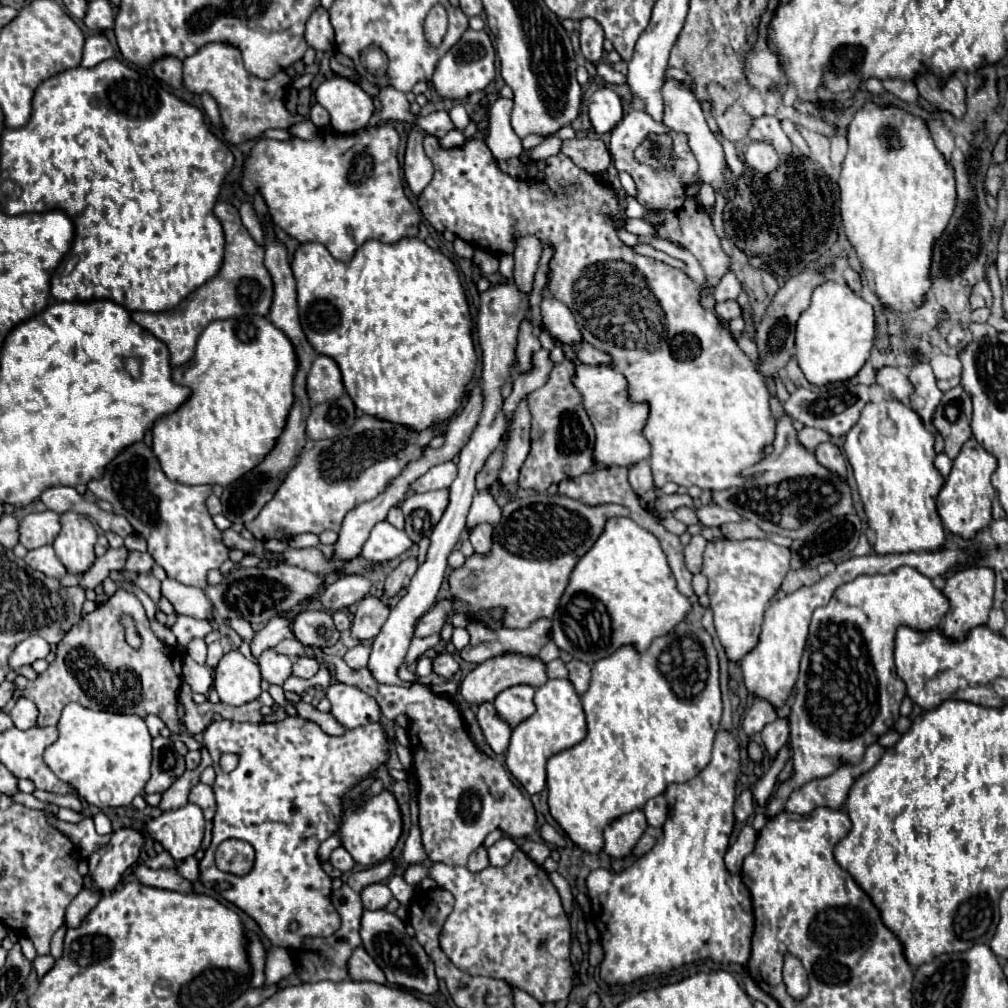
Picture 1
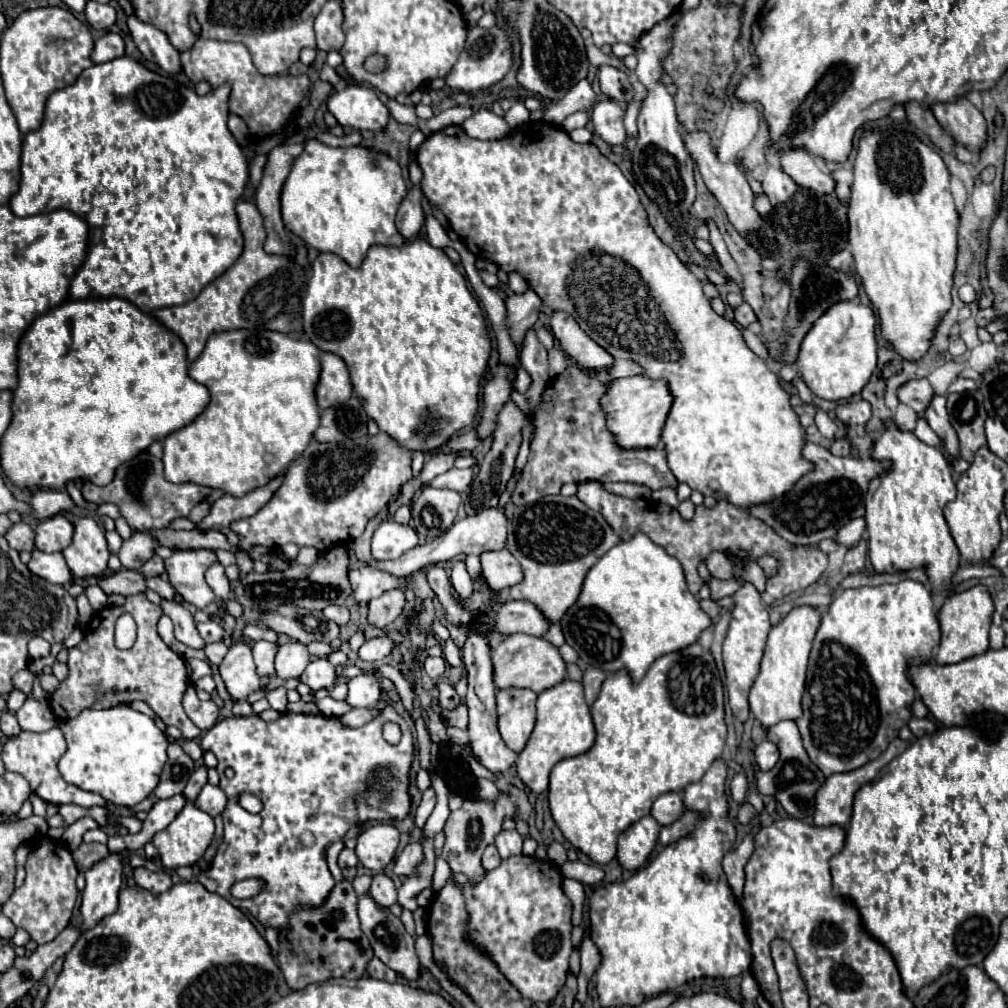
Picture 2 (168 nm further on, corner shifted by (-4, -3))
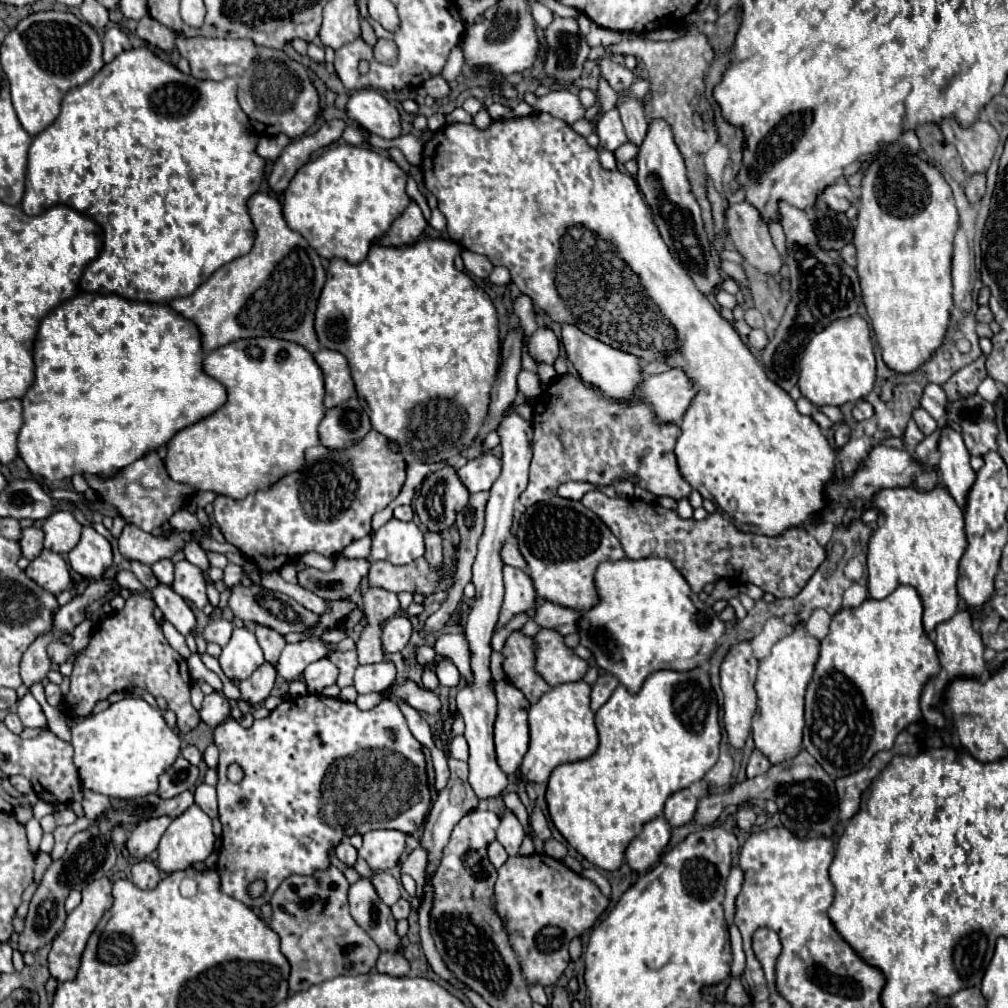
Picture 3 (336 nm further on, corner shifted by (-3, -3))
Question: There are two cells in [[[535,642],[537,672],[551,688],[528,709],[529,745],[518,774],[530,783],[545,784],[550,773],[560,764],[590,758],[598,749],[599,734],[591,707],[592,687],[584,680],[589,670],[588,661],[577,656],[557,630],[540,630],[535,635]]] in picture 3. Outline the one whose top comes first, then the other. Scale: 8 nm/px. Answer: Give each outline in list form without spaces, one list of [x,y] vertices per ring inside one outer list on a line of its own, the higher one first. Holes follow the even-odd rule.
[[[542,629],[535,635],[537,644],[536,669],[551,687],[579,682],[589,670],[587,660],[565,644],[557,630]]]
[[[584,679],[579,682],[560,684],[551,687],[536,704],[530,706],[528,709],[529,745],[518,771],[520,776],[530,783],[545,784],[548,783],[550,773],[560,764],[587,760],[596,752],[599,745],[599,734],[595,723],[595,712],[591,707],[591,690],[592,687]]]

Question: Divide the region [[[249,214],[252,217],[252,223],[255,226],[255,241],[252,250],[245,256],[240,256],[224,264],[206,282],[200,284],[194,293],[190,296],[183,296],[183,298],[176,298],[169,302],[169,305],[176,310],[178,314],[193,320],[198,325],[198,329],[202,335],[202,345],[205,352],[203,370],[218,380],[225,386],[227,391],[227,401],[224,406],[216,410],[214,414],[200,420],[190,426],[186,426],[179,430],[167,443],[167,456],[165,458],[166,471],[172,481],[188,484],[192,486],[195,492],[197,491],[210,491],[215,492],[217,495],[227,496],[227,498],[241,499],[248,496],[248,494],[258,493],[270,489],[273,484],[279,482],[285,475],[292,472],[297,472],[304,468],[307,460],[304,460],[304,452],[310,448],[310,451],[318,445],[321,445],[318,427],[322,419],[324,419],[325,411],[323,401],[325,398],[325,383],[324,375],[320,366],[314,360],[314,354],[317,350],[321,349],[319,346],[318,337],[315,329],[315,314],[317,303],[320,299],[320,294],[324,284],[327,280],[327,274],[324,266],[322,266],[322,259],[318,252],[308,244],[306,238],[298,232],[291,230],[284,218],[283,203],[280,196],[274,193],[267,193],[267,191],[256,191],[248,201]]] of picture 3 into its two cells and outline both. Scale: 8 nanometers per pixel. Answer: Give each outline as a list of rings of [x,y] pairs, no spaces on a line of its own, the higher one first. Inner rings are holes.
[[[256,191],[248,201],[248,209],[255,226],[252,250],[245,256],[224,264],[190,296],[176,298],[169,302],[169,305],[178,314],[193,320],[198,325],[205,355],[230,343],[261,337],[279,338],[300,344],[314,355],[321,349],[316,335],[315,314],[322,288],[327,280],[327,270],[322,266],[322,259],[318,252],[308,244],[306,238],[288,227],[280,196],[267,191]]]
[[[250,338],[230,343],[205,355],[203,370],[225,386],[227,401],[214,414],[179,430],[167,443],[166,471],[172,481],[188,484],[195,492],[210,491],[241,499],[270,489],[285,475],[304,468],[304,452],[321,445],[318,427],[324,419],[324,375],[306,348],[279,338]]]

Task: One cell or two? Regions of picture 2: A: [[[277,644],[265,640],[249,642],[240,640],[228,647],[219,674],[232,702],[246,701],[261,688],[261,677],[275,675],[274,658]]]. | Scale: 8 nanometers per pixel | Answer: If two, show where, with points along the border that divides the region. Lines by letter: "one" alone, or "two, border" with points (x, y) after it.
A: two, border (251, 642), (251, 655), (256, 667), (256, 673), (260, 677)

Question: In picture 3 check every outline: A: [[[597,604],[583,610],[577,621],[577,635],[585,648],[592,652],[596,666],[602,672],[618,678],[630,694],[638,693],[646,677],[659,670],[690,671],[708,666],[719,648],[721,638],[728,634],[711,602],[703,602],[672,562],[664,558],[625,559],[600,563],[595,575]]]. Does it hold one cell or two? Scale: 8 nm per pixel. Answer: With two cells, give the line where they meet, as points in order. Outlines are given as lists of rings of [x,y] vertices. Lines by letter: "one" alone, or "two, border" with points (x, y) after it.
A: one

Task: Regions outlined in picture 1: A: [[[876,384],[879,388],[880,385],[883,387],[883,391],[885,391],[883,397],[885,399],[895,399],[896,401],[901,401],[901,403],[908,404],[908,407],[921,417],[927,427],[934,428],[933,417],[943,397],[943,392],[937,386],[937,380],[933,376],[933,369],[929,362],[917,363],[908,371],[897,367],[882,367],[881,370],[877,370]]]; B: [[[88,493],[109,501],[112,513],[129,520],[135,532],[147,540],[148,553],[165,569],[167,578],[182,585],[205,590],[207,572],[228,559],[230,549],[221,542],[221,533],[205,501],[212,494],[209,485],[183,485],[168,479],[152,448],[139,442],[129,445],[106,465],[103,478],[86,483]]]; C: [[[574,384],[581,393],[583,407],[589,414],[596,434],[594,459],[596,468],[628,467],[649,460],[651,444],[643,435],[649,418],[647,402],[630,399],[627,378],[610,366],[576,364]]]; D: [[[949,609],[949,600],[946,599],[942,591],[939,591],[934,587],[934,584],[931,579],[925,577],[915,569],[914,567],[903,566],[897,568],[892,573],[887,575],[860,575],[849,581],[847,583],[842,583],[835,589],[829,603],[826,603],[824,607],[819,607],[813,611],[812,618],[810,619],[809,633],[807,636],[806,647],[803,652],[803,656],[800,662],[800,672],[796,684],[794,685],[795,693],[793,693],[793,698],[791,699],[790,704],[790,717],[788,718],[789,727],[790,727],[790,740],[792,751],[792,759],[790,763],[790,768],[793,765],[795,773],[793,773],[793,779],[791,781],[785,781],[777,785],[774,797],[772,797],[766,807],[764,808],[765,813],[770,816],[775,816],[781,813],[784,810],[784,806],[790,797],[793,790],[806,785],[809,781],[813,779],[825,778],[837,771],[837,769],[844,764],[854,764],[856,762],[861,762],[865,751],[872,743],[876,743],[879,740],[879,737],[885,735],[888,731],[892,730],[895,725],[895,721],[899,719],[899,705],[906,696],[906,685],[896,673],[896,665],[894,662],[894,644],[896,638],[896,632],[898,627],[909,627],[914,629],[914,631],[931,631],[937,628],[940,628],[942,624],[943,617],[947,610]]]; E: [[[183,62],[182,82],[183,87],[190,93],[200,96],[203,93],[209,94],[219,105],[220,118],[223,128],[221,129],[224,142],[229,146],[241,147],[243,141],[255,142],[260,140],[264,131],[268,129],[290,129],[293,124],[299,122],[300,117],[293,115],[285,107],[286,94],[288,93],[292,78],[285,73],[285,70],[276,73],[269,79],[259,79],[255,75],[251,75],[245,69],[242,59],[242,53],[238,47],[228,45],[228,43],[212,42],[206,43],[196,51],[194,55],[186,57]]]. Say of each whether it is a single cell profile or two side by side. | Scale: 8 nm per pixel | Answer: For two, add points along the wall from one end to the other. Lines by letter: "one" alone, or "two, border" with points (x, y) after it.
A: two, border (907, 371), (908, 380), (913, 385), (913, 391), (908, 403)
B: one
C: one
D: one
E: one

